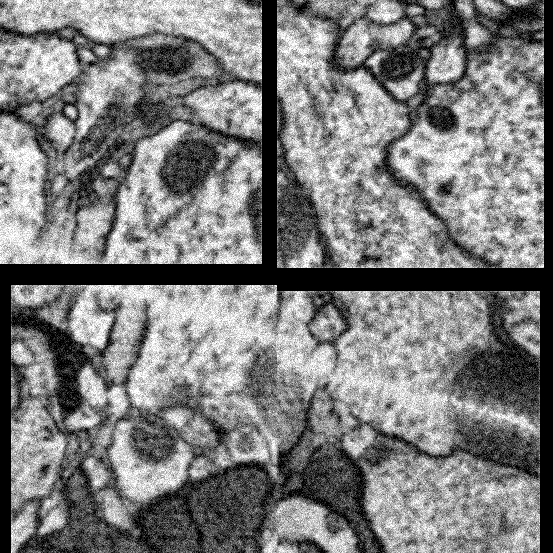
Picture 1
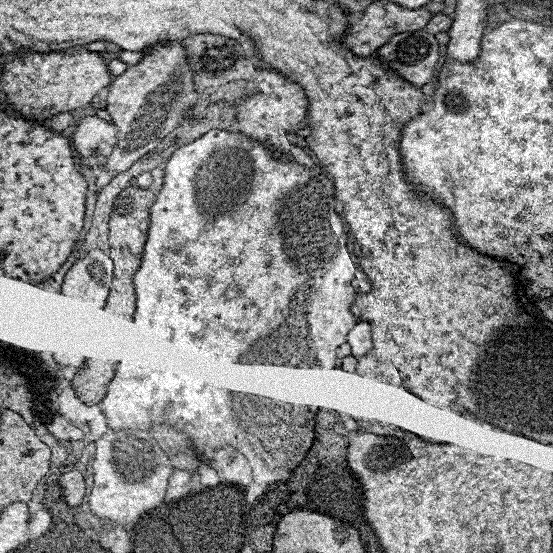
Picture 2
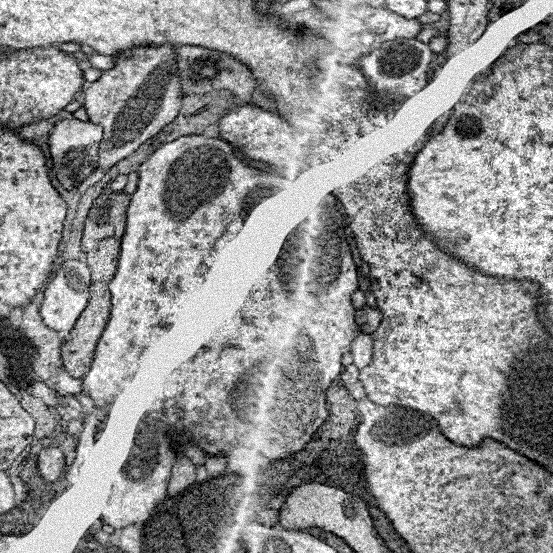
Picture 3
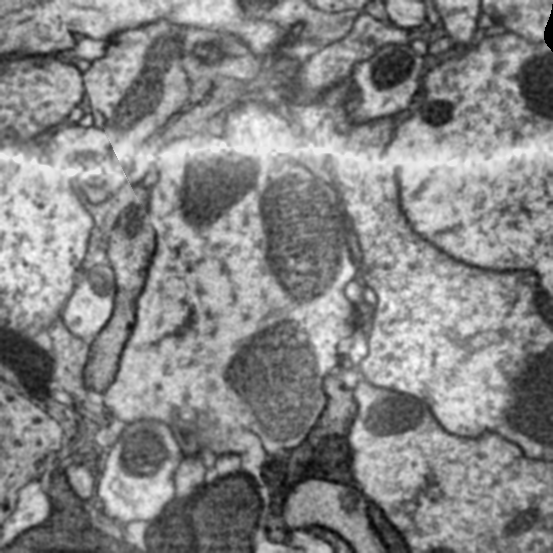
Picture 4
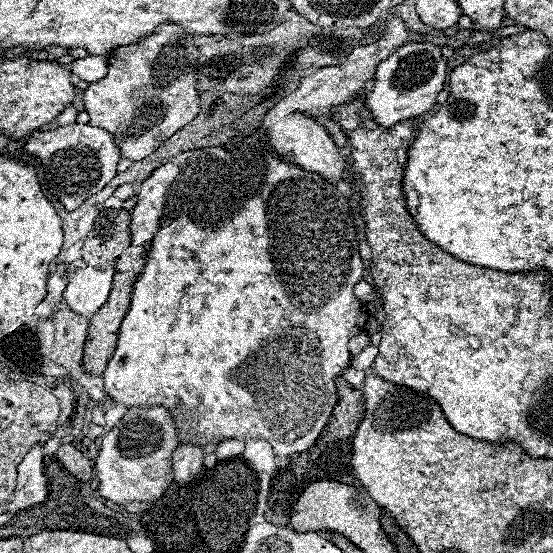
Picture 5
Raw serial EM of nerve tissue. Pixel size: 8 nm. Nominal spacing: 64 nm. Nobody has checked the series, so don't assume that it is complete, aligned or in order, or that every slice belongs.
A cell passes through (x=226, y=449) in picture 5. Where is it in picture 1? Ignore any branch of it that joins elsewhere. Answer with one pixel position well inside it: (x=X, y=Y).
(x=221, y=456)

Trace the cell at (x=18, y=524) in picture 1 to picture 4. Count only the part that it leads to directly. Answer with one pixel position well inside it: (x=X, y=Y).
(x=33, y=508)

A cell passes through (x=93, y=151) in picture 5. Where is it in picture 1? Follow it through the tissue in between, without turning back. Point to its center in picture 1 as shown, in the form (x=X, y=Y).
(x=61, y=133)

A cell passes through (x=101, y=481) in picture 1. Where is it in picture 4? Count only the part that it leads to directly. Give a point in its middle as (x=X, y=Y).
(x=82, y=484)

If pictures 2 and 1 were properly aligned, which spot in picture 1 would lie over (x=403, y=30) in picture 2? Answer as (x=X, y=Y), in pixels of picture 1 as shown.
(x=385, y=45)

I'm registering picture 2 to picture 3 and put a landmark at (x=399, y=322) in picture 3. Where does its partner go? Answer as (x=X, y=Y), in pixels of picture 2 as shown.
(x=388, y=295)

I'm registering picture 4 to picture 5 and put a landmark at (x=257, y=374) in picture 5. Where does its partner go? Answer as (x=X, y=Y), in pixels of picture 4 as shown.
(x=249, y=374)

